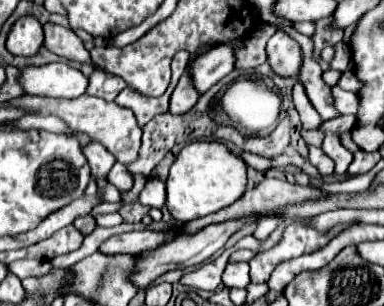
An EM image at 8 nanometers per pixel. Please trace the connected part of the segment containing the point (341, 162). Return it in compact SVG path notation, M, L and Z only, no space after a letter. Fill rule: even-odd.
M325 140L321 148L335 162L335 174L345 174L347 166L353 160L353 154L341 144L341 140Z

